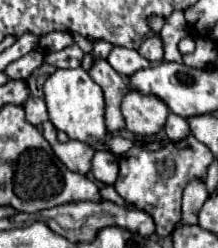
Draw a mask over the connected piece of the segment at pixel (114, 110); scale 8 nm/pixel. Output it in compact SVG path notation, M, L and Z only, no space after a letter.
M98 59L88 75L102 87L104 97L106 97L106 127L108 131L118 131L124 129L124 117L120 113L120 101L128 93L130 85L128 79L118 75L106 59Z

